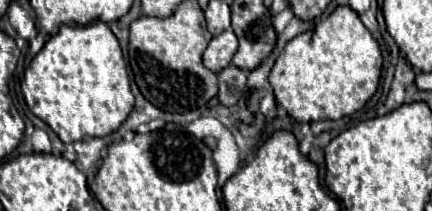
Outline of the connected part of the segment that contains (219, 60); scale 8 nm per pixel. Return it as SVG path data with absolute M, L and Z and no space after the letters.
M225 30L209 42L207 50L203 52L203 64L209 70L219 72L231 64L235 52L237 52L237 36L233 30Z

